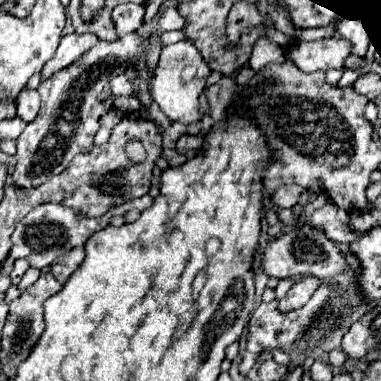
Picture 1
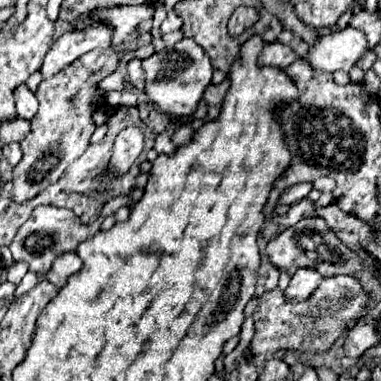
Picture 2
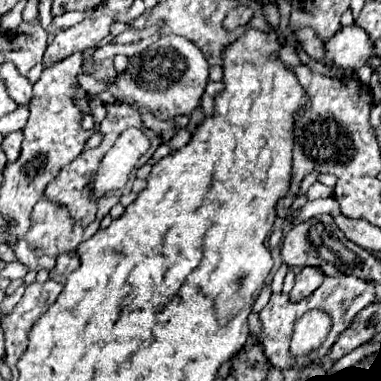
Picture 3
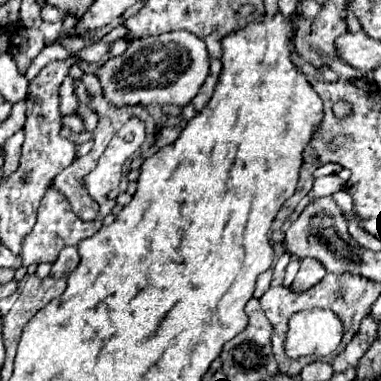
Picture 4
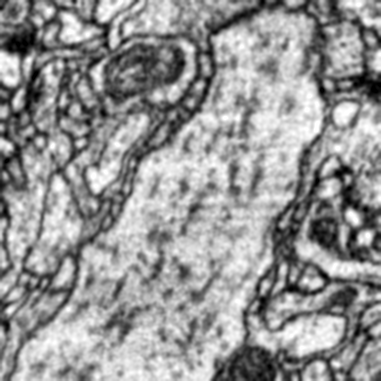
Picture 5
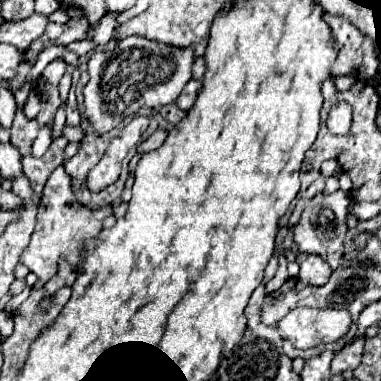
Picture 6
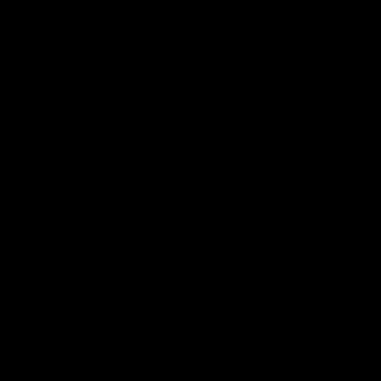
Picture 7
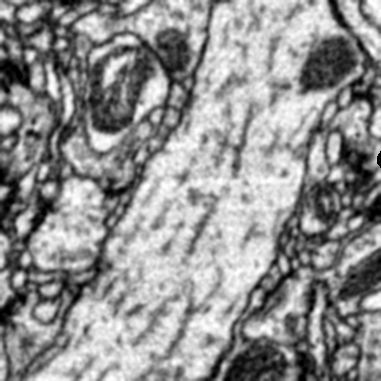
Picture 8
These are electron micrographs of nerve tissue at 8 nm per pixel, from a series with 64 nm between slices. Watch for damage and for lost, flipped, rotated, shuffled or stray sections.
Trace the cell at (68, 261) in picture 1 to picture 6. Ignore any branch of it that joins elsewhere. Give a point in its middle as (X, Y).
(65, 278)

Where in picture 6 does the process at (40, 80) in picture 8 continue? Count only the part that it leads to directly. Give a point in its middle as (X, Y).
(33, 103)

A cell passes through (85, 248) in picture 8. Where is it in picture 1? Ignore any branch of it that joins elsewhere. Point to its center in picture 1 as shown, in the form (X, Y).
(52, 230)

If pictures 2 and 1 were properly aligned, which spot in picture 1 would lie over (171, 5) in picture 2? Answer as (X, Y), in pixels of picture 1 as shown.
(165, 3)

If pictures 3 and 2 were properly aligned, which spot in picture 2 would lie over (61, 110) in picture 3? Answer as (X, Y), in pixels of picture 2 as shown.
(64, 112)

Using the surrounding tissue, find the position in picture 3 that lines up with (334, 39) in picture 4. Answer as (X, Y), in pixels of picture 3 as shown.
(338, 37)

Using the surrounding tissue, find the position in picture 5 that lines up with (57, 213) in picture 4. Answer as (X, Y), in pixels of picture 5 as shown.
(61, 212)

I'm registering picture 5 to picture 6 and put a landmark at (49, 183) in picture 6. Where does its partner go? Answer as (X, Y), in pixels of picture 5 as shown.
(51, 180)

